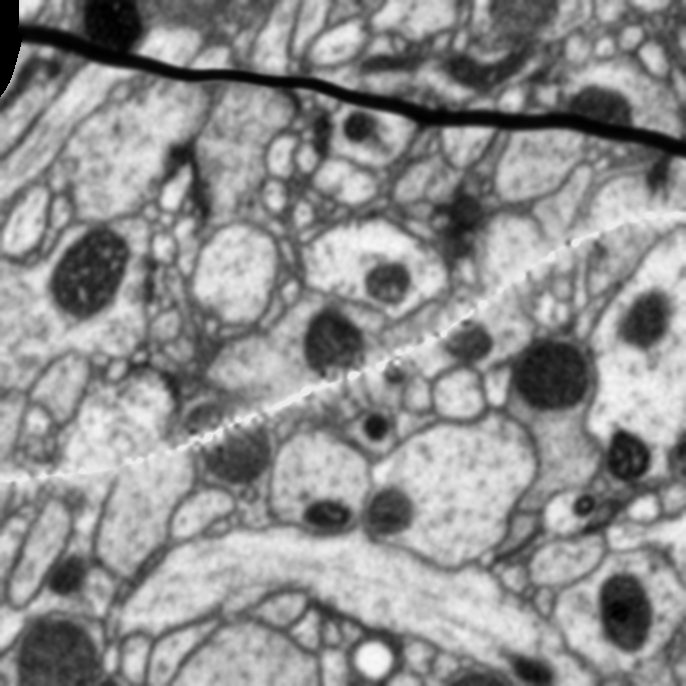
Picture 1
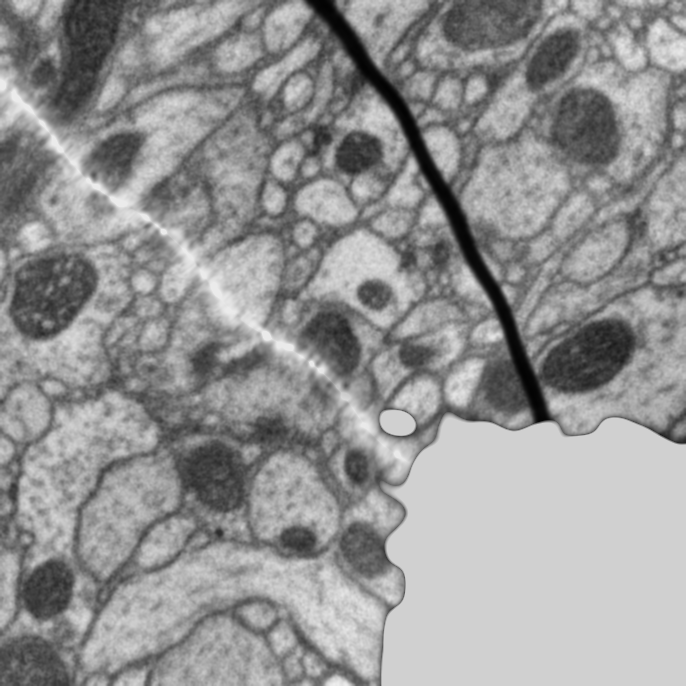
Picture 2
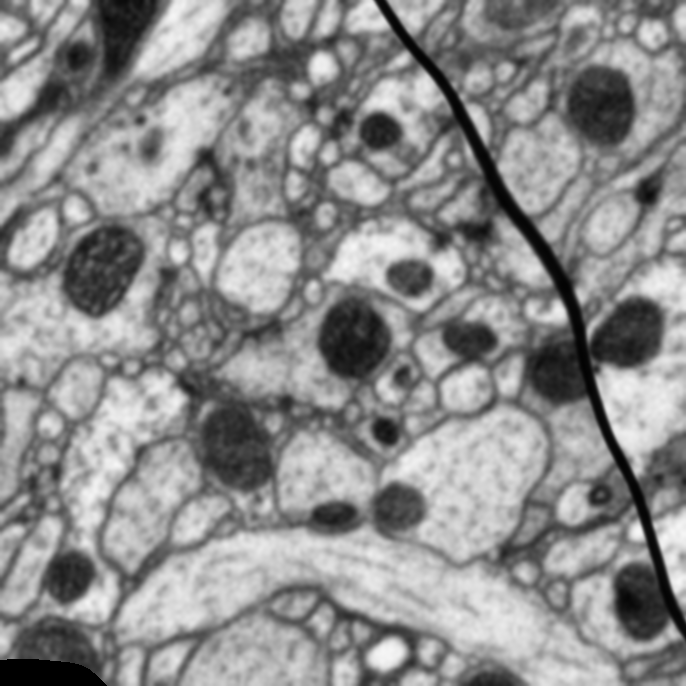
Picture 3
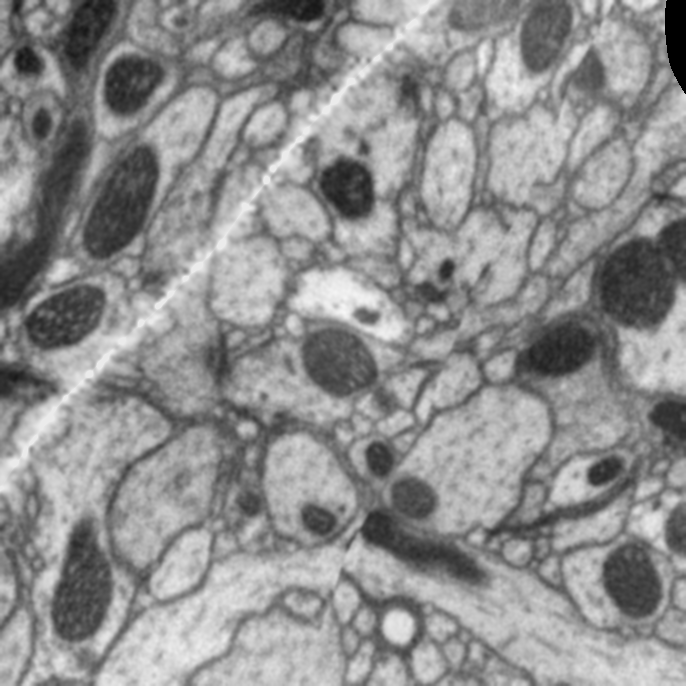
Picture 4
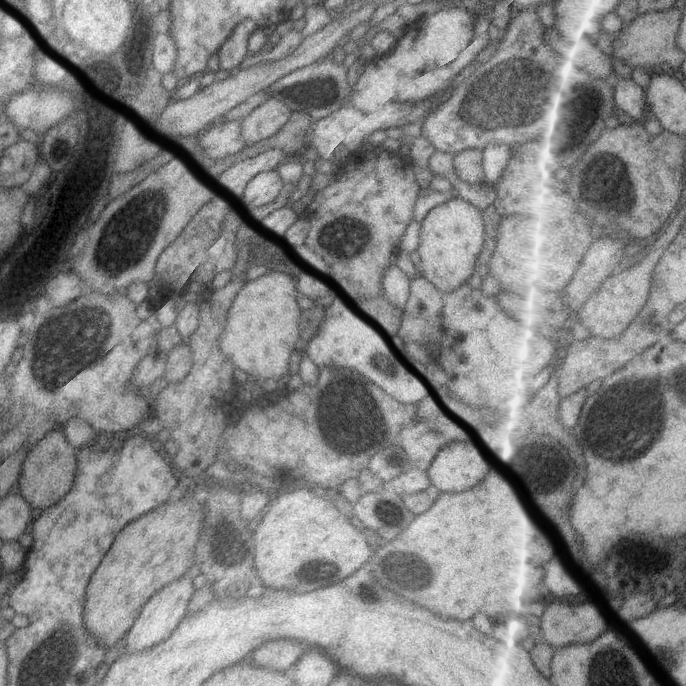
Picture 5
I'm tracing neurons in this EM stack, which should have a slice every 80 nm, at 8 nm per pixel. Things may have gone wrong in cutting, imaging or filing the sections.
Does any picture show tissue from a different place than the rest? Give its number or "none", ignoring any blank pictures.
none

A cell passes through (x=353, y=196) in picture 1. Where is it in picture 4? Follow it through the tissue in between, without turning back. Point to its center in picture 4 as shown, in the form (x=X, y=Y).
(x=295, y=209)

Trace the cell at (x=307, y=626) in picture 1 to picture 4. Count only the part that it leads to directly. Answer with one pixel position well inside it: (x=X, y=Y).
(x=345, y=598)

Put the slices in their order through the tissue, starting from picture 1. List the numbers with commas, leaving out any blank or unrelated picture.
1, 3, 2, 5, 4

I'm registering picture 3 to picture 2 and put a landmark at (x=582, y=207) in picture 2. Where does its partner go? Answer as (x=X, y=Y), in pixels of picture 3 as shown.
(x=597, y=176)

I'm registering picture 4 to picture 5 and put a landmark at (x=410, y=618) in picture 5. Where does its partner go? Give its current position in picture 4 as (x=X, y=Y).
(x=408, y=547)

